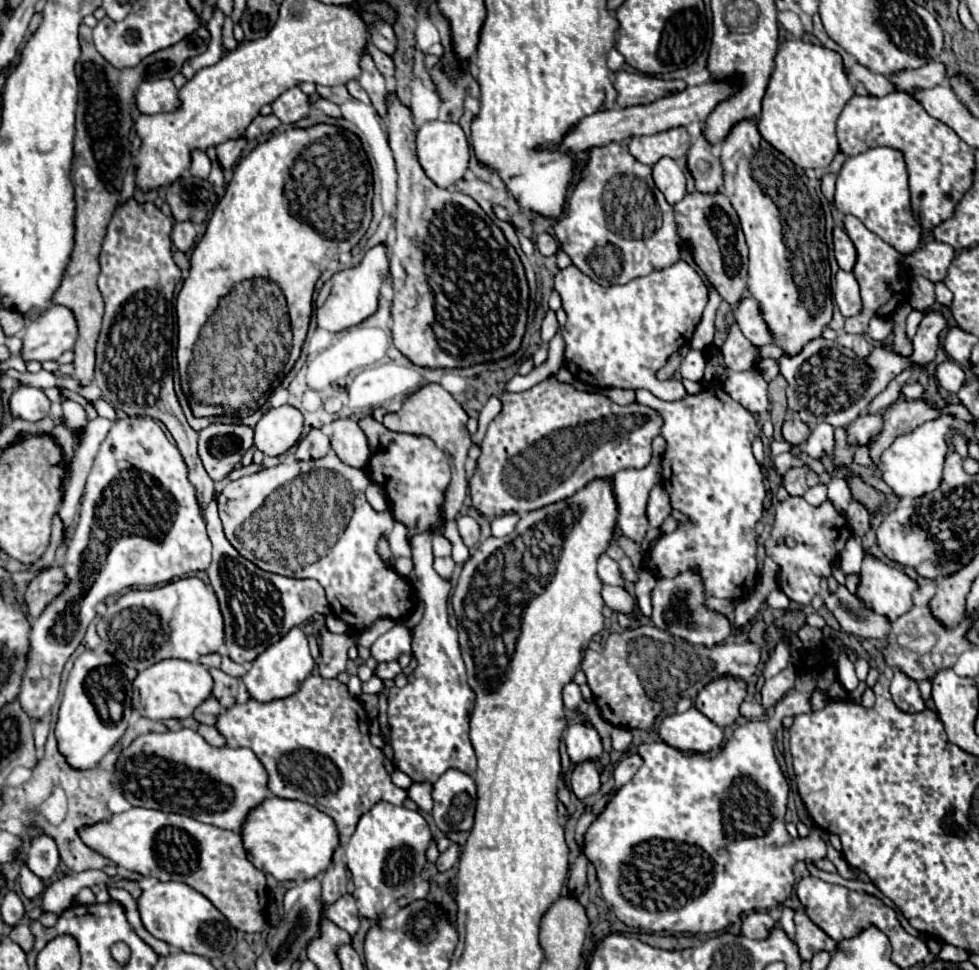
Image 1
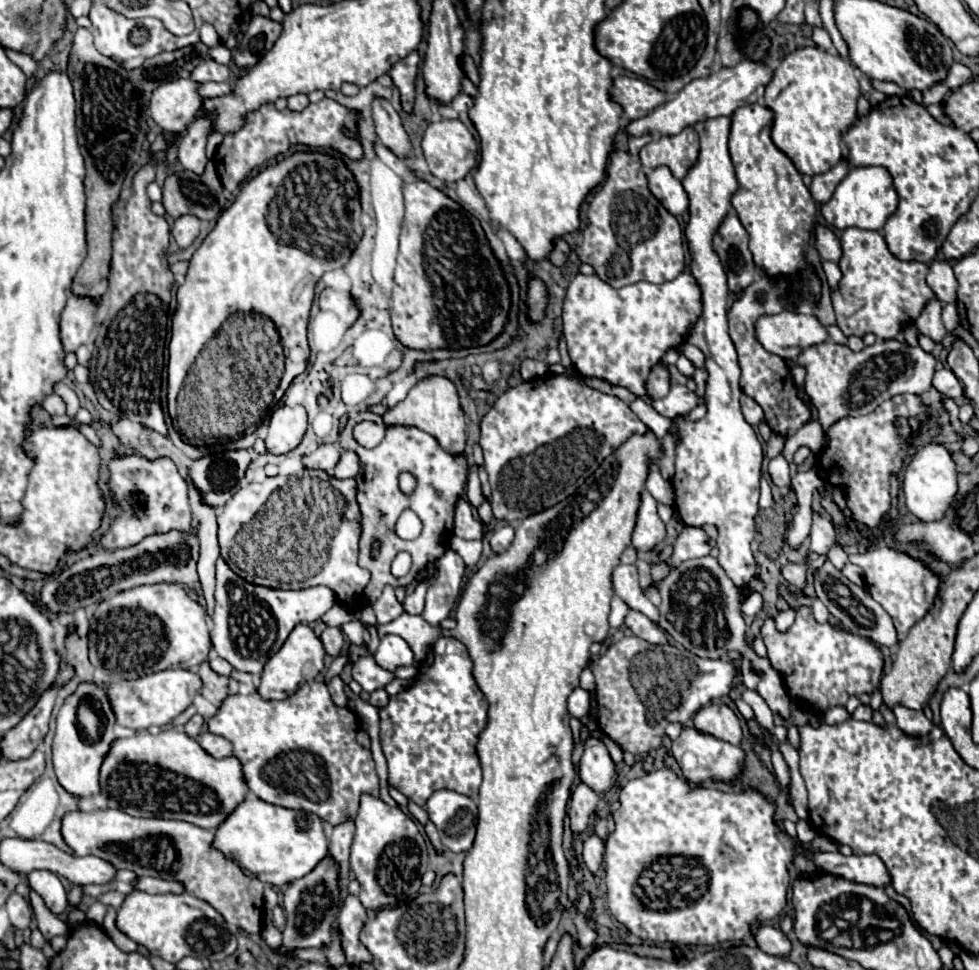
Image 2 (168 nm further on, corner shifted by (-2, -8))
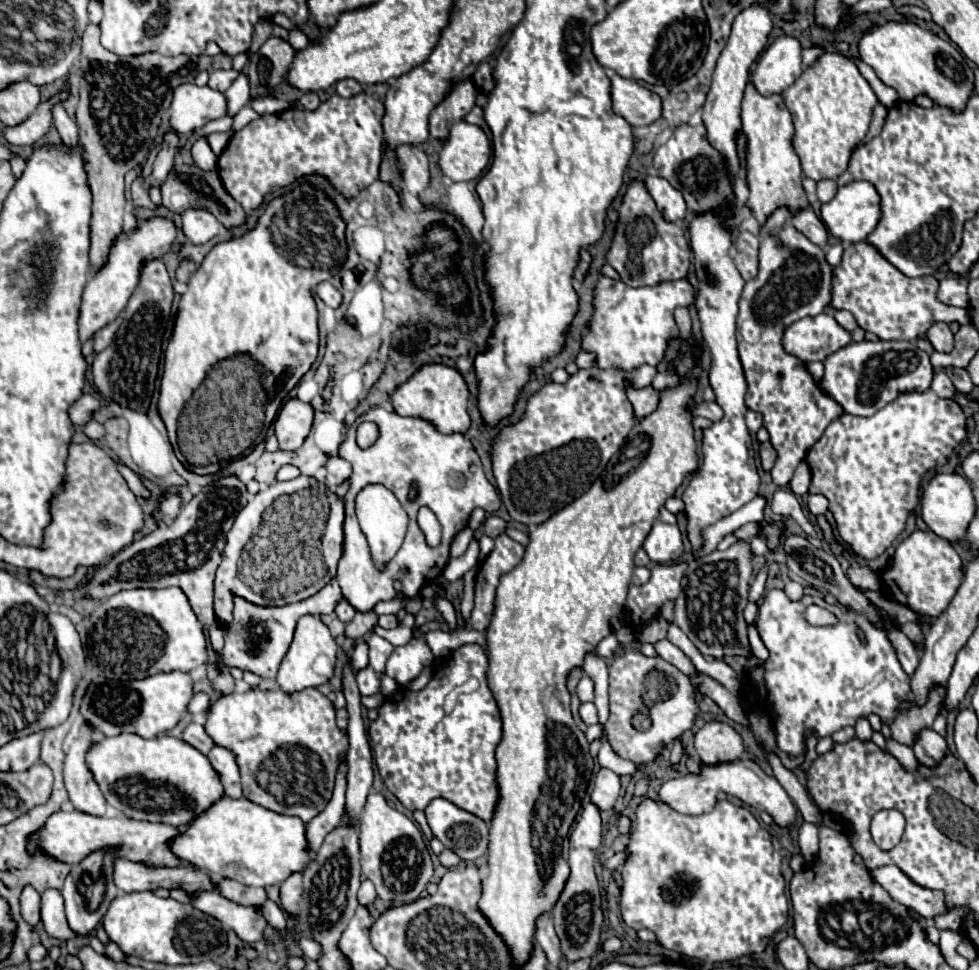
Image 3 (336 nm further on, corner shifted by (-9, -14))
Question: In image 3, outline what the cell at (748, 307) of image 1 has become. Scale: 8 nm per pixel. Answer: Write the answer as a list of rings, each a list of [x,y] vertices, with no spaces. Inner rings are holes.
[[[819,314],[815,318],[801,318],[785,330],[783,346],[789,354],[795,354],[803,362],[825,360],[829,354],[841,350],[851,342],[847,332],[831,314]]]

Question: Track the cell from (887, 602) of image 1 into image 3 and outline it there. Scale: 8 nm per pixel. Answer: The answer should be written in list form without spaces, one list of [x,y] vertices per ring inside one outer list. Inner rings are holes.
[[[915,530],[897,546],[893,562],[881,572],[881,580],[883,594],[889,594],[897,602],[915,610],[917,614],[937,618],[949,606],[951,598],[955,596],[961,584],[963,566],[959,554],[947,540],[941,540],[931,530]]]

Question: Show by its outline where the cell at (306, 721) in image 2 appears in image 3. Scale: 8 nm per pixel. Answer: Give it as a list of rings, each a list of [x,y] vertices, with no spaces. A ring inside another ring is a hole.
[[[305,688],[293,694],[287,694],[283,690],[247,690],[225,694],[209,706],[205,732],[217,746],[227,748],[235,754],[241,772],[243,796],[247,800],[277,814],[297,816],[303,822],[315,818],[329,802],[337,766],[349,748],[347,734],[341,732],[335,724],[335,708],[331,700],[317,688]]]

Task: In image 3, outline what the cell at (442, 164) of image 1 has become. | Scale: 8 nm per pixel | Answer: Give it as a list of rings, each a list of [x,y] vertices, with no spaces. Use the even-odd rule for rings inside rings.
[[[465,120],[453,124],[449,140],[443,144],[439,166],[455,182],[477,178],[491,158],[491,144],[483,128]]]

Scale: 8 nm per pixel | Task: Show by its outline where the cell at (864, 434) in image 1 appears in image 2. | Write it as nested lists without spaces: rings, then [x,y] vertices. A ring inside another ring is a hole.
[[[900,394],[886,402],[882,402],[874,412],[858,418],[842,418],[838,426],[830,428],[830,444],[818,458],[820,476],[834,486],[846,488],[848,506],[858,522],[864,522],[870,528],[876,528],[882,516],[890,510],[888,496],[888,478],[890,472],[898,472],[904,456],[908,454],[910,444],[898,438],[894,428],[894,418],[906,416],[910,418],[910,426],[918,430],[920,420],[924,418],[924,404],[916,394]]]

